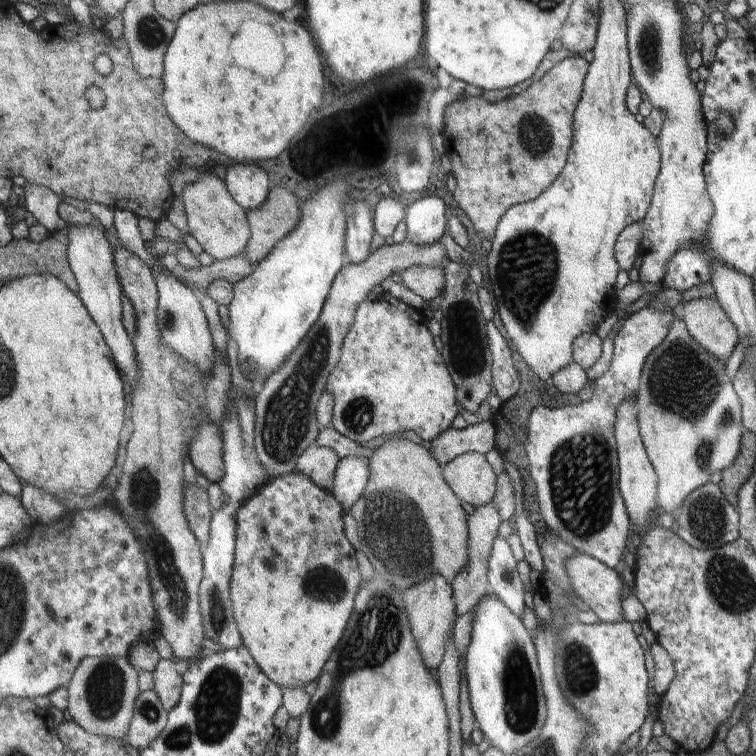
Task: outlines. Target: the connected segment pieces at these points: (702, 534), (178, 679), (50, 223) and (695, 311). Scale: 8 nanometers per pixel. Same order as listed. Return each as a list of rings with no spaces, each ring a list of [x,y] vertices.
[[[705,483],[692,490],[678,506],[672,531],[689,546],[709,550],[723,546],[739,538],[737,511],[726,501],[717,485]]]
[[[161,659],[154,672],[154,690],[160,696],[164,707],[171,712],[182,697],[184,680],[177,672],[175,662],[169,659]]]
[[[27,183],[24,187],[24,204],[30,216],[34,216],[50,234],[67,232],[69,225],[59,216],[59,206],[63,199],[48,188]]]
[[[696,298],[685,302],[682,309],[682,321],[689,336],[710,355],[725,363],[738,341],[738,334],[716,299]]]

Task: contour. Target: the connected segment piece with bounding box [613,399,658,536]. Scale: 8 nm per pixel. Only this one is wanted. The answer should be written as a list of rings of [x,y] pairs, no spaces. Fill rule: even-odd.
[[[634,400],[622,401],[615,411],[613,425],[616,442],[616,457],[618,462],[618,491],[628,516],[628,524],[638,536],[645,532],[645,522],[649,514],[658,506],[656,501],[656,474],[645,454],[641,437],[638,433]]]

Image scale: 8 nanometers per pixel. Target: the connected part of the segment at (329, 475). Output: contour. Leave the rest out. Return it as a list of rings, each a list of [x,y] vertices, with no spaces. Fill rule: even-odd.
[[[313,444],[298,460],[297,472],[309,476],[315,484],[331,493],[340,460],[340,456],[332,448]]]

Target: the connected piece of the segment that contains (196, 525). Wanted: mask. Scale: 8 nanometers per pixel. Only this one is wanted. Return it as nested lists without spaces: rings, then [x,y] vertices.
[[[185,483],[184,495],[184,513],[193,532],[200,540],[201,547],[204,548],[209,542],[212,514],[215,510],[209,506],[207,491],[199,488],[196,483],[193,485]]]

